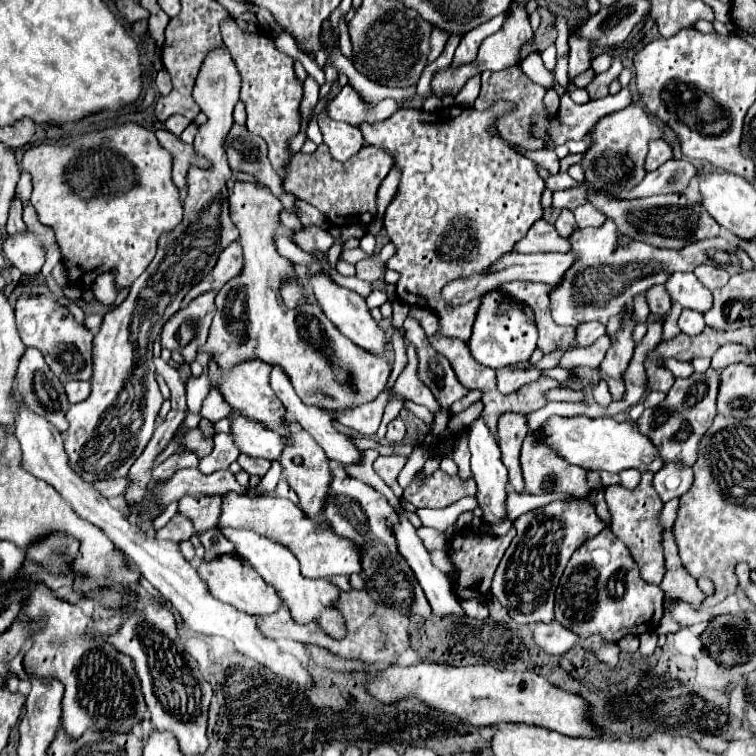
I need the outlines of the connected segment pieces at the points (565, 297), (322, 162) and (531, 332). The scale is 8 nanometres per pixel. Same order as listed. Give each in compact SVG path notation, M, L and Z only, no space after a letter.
M604 222L600 228L578 228L568 236L570 252L576 256L572 266L566 270L566 276L552 286L550 292L550 310L552 318L558 324L578 326L582 322L602 322L606 324L612 316L620 314L624 304L630 302L638 292L646 292L654 284L664 284L672 270L692 272L700 262L716 264L736 274L750 270L754 264L744 254L732 238L718 236L694 242L684 250L652 250L652 246L616 246L616 226Z
M320 144L314 154L298 152L288 162L282 172L282 184L290 194L324 212L332 226L368 226L376 218L376 190L390 168L392 158L378 148L360 148L350 160L338 162L330 156L328 148Z
M500 288L490 290L480 298L480 308L472 324L472 336L468 340L468 348L482 366L500 370L508 364L528 362L532 352L536 350L536 340L538 340L538 330L530 306L522 306L508 294L500 292Z

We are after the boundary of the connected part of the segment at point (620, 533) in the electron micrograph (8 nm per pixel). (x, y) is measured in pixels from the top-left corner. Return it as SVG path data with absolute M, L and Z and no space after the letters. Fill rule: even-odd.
M646 470L644 474L640 474L640 484L634 490L624 488L622 484L614 484L614 486L606 486L604 496L606 496L608 512L612 516L610 530L628 546L630 554L634 556L634 560L640 566L642 578L650 584L660 584L660 578L664 576L664 554L662 554L662 546L660 546L662 528L656 522L656 516L662 508L662 500L652 486L652 478L654 478L654 474L650 470Z

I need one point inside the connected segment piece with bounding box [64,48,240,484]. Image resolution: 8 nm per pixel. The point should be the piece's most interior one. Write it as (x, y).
(108, 431)

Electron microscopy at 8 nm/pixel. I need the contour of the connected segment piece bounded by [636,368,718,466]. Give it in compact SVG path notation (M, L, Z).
M708 370L704 374L694 372L690 378L680 378L674 382L670 392L666 394L664 402L654 408L646 408L644 414L636 420L640 434L648 436L650 442L656 446L664 464L680 462L682 466L692 466L696 462L696 446L700 434L708 430L716 416L716 390L718 390L718 372Z

